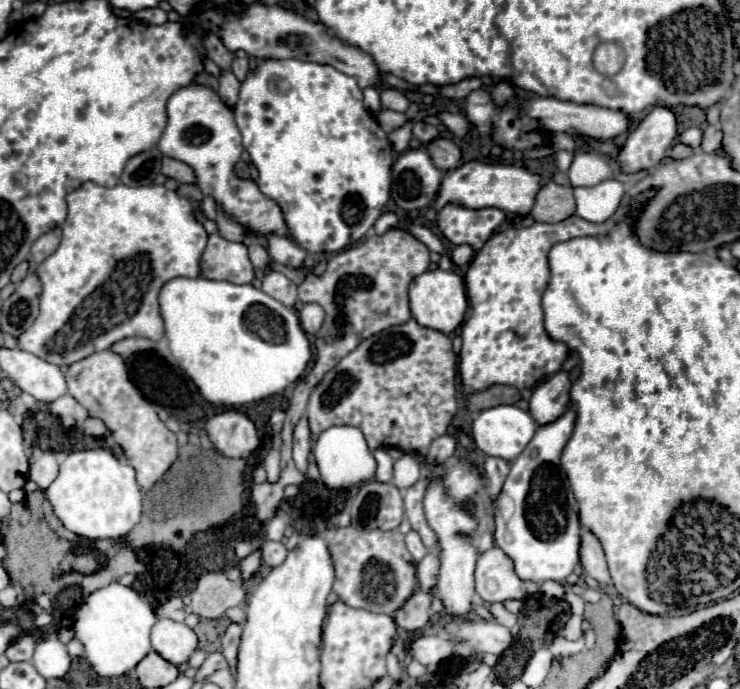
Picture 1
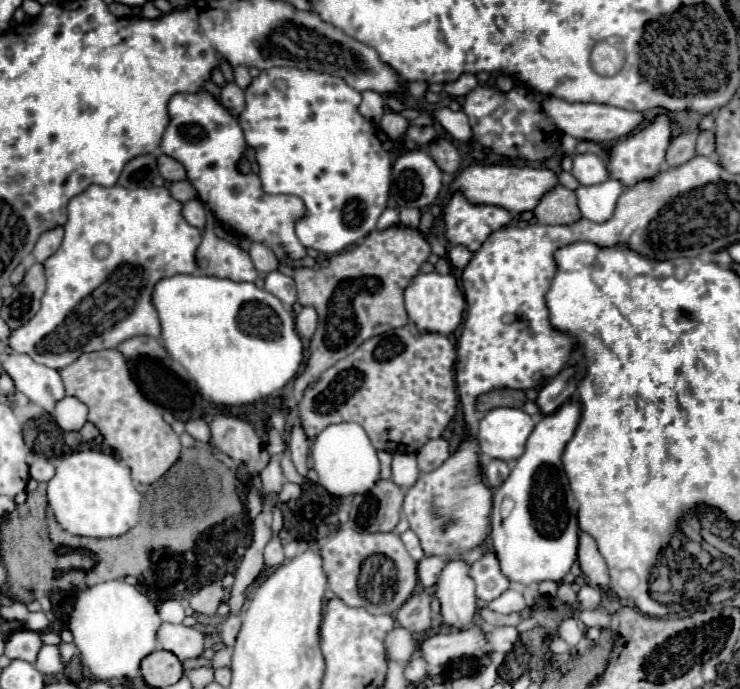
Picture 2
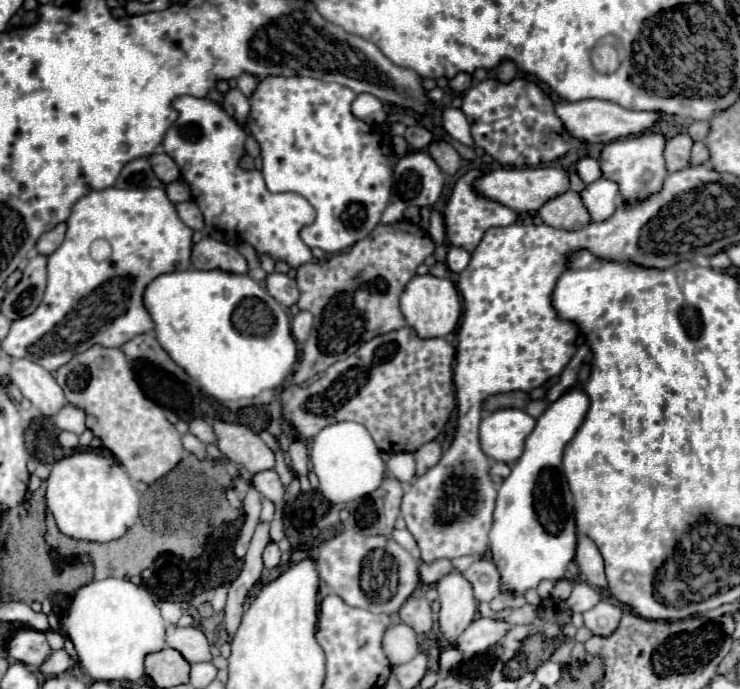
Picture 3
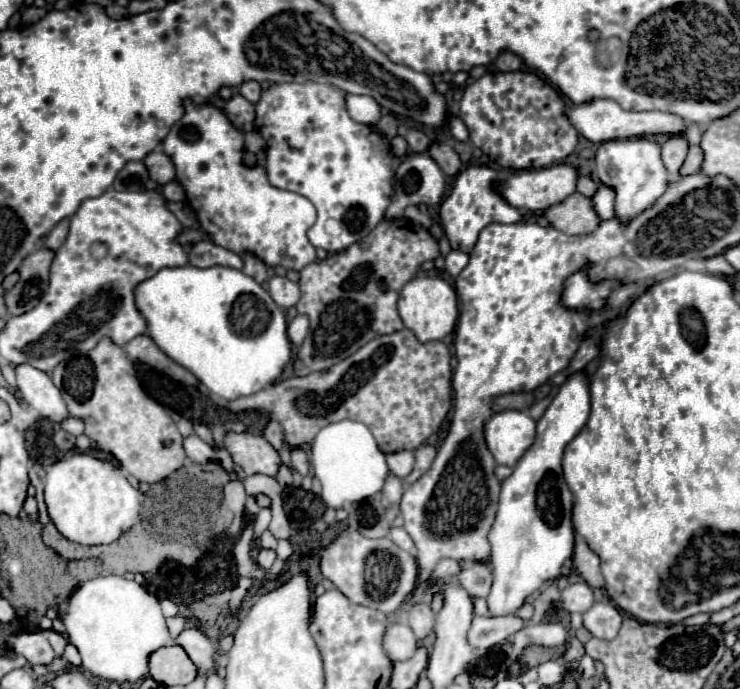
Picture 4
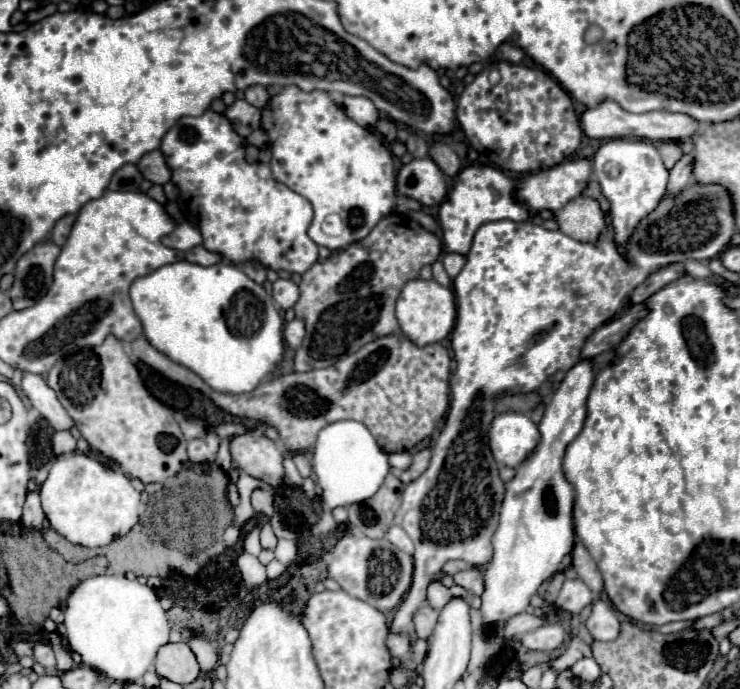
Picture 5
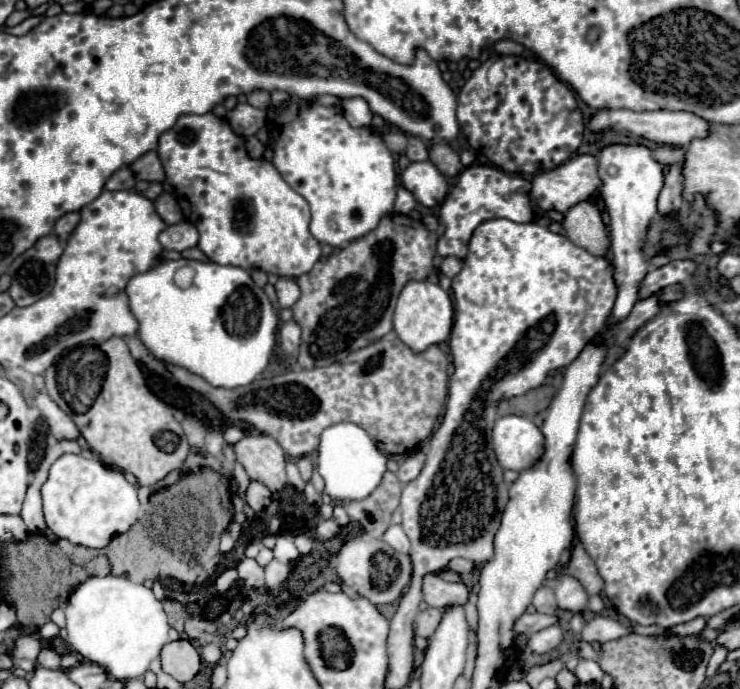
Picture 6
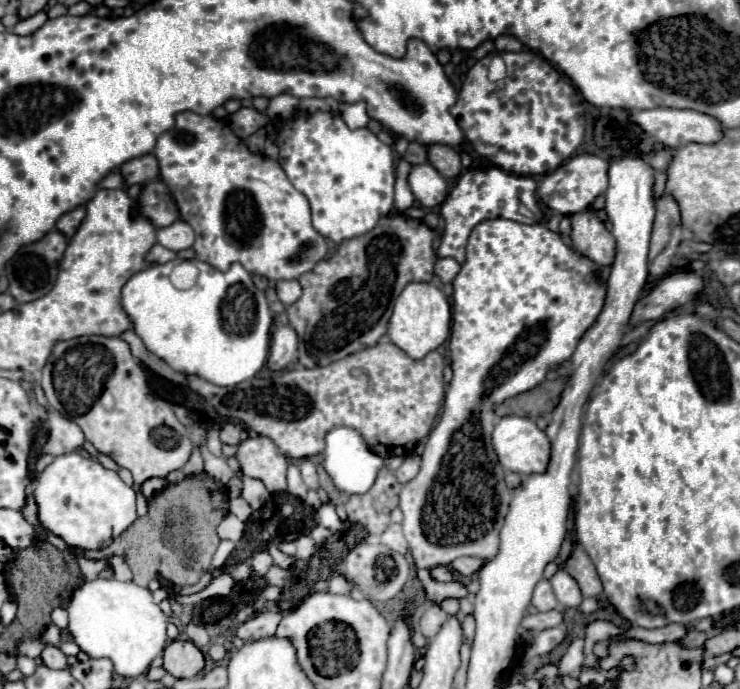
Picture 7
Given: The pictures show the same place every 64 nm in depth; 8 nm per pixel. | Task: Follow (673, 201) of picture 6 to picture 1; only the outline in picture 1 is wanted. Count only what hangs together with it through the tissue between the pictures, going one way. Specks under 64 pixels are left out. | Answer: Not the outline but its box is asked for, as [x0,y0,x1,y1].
[702,126,724,152]

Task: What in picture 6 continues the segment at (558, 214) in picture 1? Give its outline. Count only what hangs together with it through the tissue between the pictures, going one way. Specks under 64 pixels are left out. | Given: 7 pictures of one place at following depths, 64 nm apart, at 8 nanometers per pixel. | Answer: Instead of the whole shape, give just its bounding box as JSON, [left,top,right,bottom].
[562,200,610,256]

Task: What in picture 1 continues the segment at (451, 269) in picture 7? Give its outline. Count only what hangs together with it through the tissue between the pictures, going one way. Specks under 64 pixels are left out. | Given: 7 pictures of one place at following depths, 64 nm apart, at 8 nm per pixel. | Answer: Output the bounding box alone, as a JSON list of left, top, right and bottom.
[452,244,474,266]

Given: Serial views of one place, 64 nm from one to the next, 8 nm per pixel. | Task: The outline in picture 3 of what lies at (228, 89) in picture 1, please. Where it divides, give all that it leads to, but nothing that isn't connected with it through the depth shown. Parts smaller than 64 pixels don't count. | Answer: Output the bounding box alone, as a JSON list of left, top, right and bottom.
[222,88,250,122]

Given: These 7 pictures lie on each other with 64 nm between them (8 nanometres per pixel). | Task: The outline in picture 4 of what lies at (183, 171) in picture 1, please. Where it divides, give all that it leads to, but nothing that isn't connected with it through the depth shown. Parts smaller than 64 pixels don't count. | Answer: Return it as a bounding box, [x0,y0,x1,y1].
[144,152,176,186]

